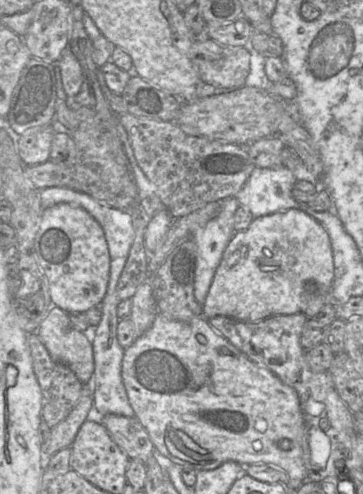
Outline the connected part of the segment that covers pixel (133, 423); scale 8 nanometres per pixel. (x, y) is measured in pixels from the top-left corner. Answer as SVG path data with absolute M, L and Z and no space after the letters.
M107 414L100 418L112 439L130 459L146 464L157 453L148 432L136 417Z

